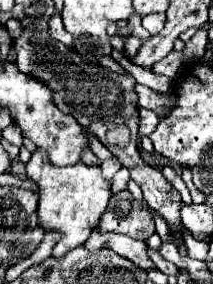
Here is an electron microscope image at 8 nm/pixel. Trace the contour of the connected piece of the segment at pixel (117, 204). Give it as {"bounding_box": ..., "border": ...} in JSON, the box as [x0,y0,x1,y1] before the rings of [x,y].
{"bounding_box":[98,191,154,241],"border":[[[122,191],[110,197],[106,215],[102,217],[98,229],[100,233],[128,235],[132,239],[146,241],[154,233],[154,219],[130,191]]]}

